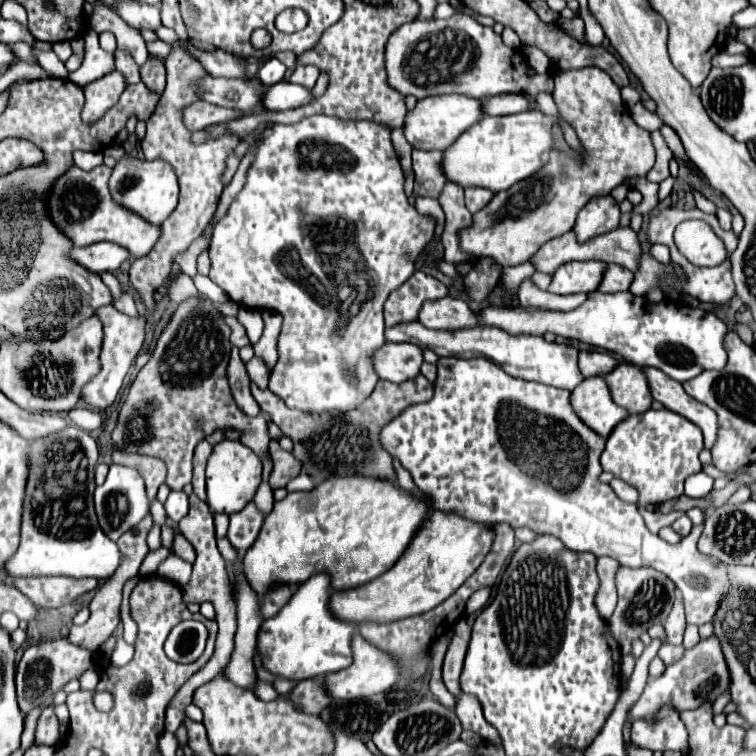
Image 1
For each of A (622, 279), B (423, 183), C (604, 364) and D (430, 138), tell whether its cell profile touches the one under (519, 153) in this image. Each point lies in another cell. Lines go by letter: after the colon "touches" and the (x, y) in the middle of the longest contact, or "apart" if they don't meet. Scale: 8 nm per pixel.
A: apart
B: touches (441, 167)
C: apart
D: touches (462, 132)

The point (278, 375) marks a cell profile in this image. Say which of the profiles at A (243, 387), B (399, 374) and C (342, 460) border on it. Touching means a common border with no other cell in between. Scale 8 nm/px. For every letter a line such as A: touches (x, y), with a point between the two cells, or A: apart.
A: apart
B: touches (373, 363)
C: touches (320, 411)

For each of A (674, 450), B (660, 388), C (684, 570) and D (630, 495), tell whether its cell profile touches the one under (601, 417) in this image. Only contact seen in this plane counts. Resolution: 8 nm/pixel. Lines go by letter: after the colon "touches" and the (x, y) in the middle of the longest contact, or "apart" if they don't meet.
A: touches (615, 426)
B: apart
C: touches (581, 420)
D: apart

